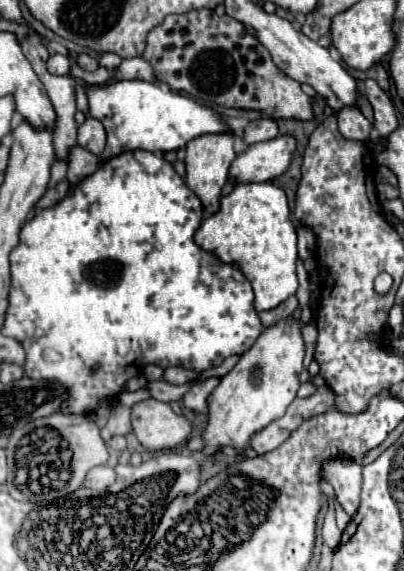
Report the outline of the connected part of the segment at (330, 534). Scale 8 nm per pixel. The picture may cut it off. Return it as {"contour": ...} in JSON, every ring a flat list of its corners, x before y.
{"contour":[[328,496,328,500,328,510,324,518,321,536,324,544,331,548,336,548,340,542,342,532,336,524,335,507,332,497]]}

